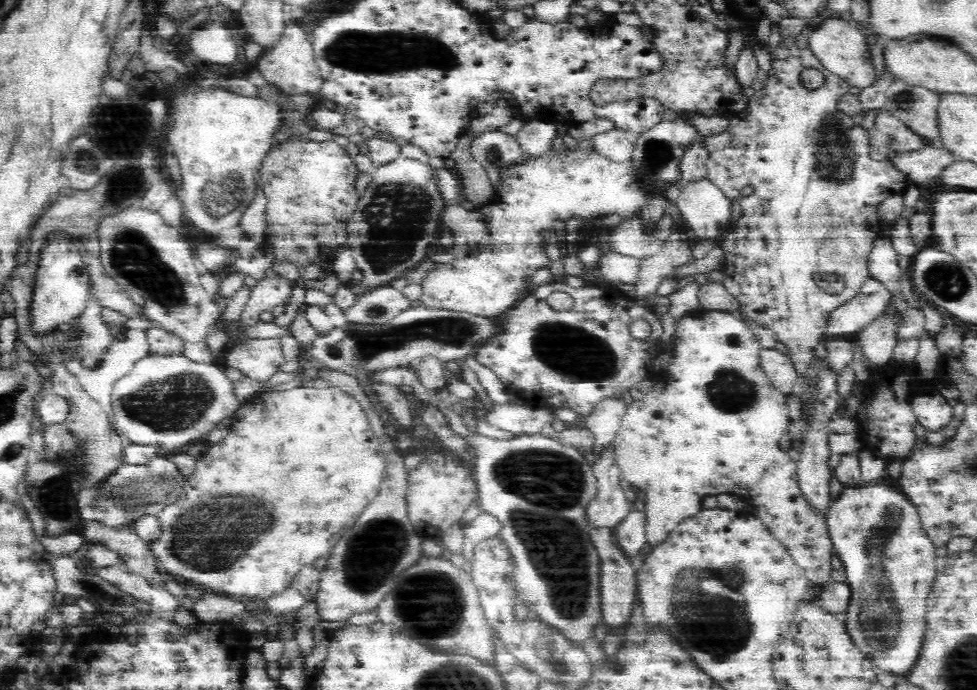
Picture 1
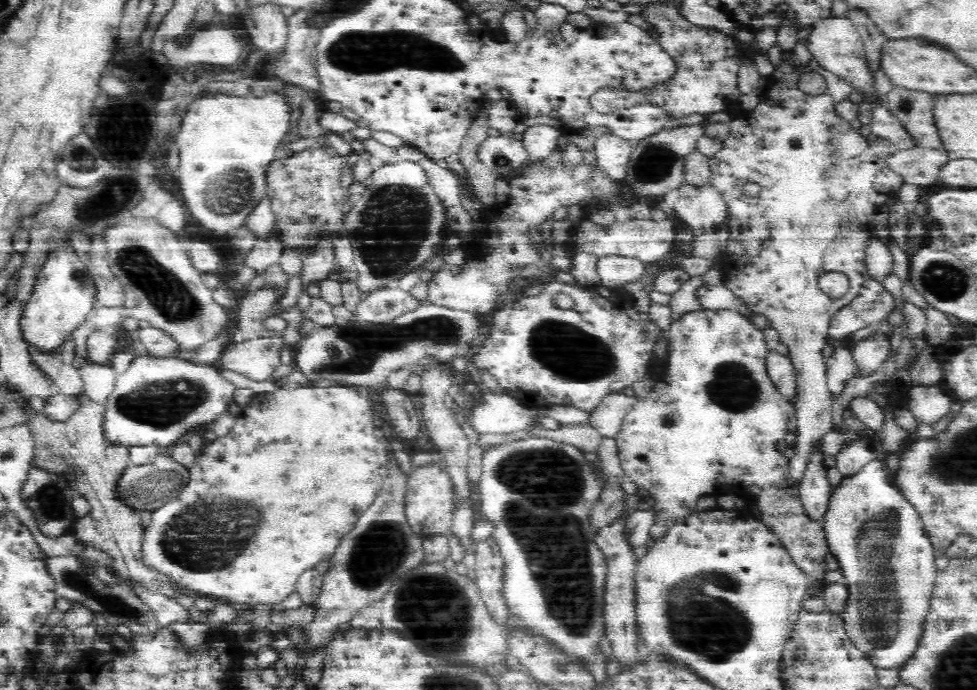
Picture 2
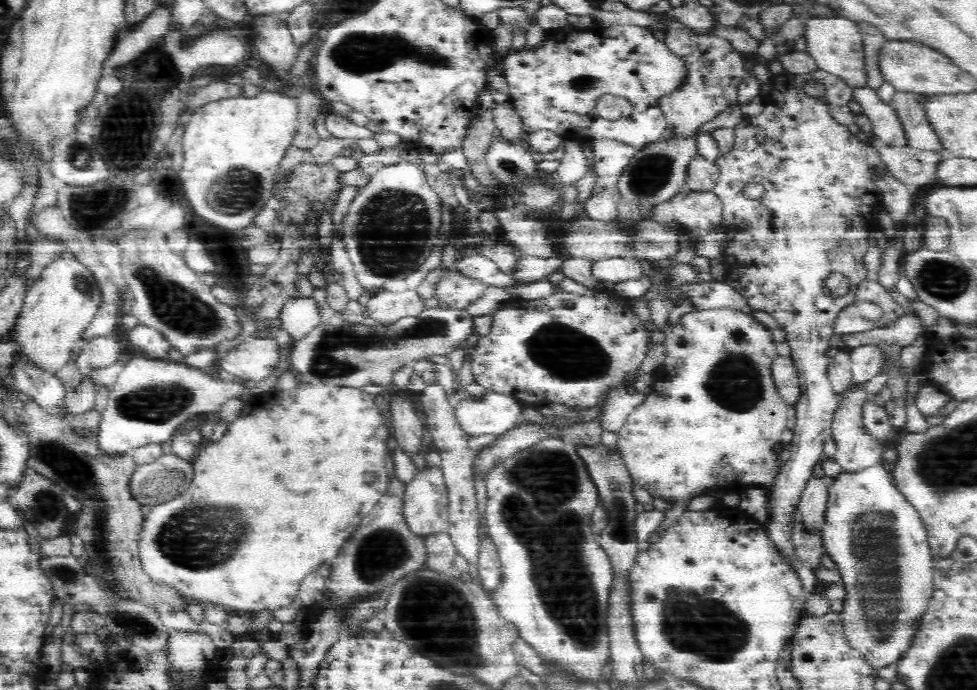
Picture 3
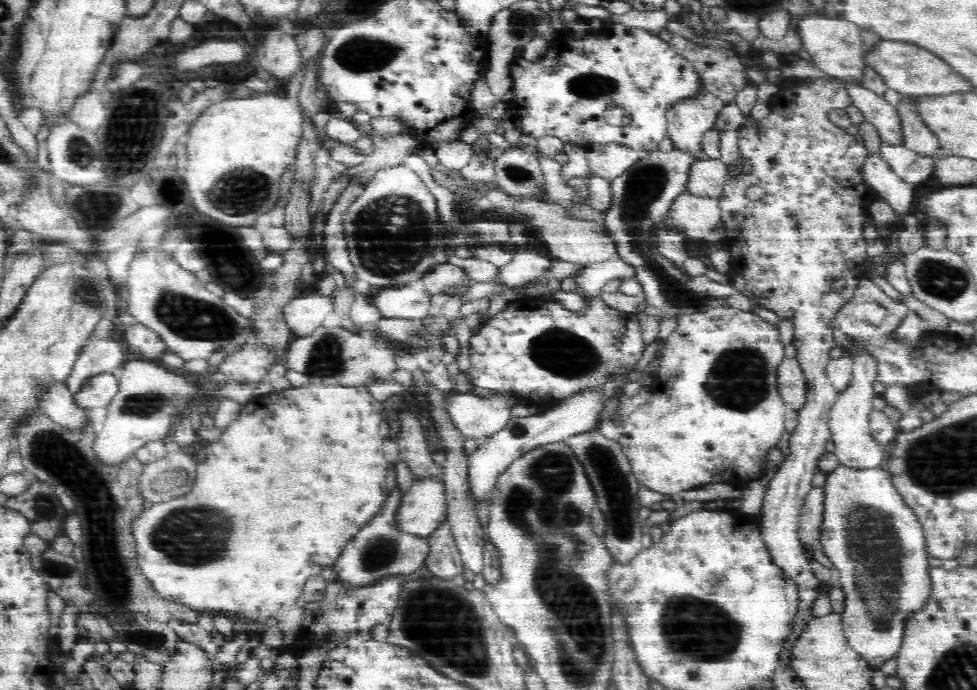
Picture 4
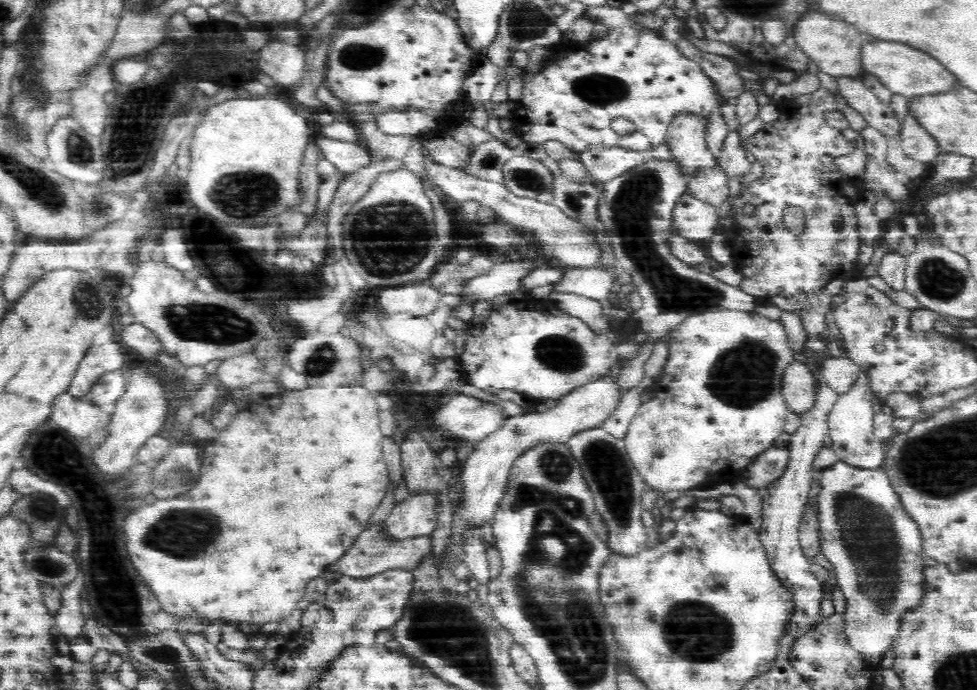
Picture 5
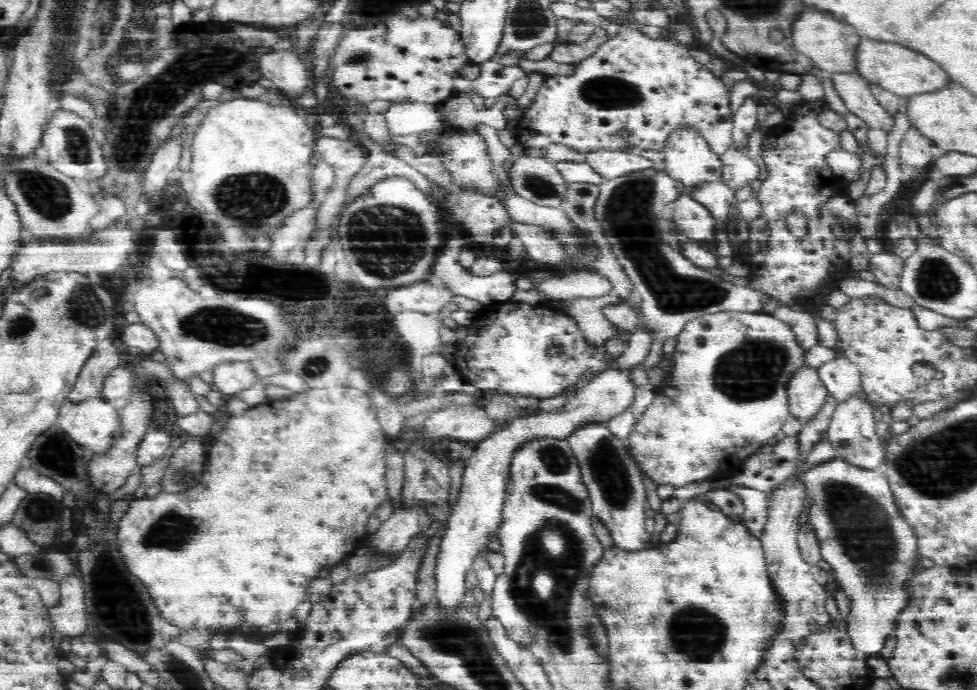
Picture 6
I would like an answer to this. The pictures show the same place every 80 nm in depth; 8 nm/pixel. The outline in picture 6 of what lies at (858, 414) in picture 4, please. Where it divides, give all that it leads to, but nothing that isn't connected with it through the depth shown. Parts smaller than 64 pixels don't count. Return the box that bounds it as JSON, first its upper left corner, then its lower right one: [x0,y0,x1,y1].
[826,388,885,469]

